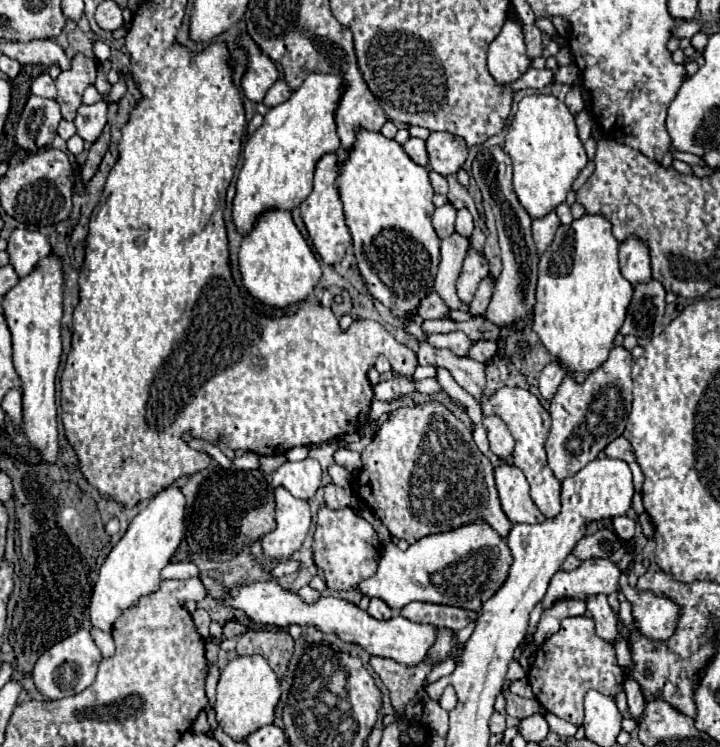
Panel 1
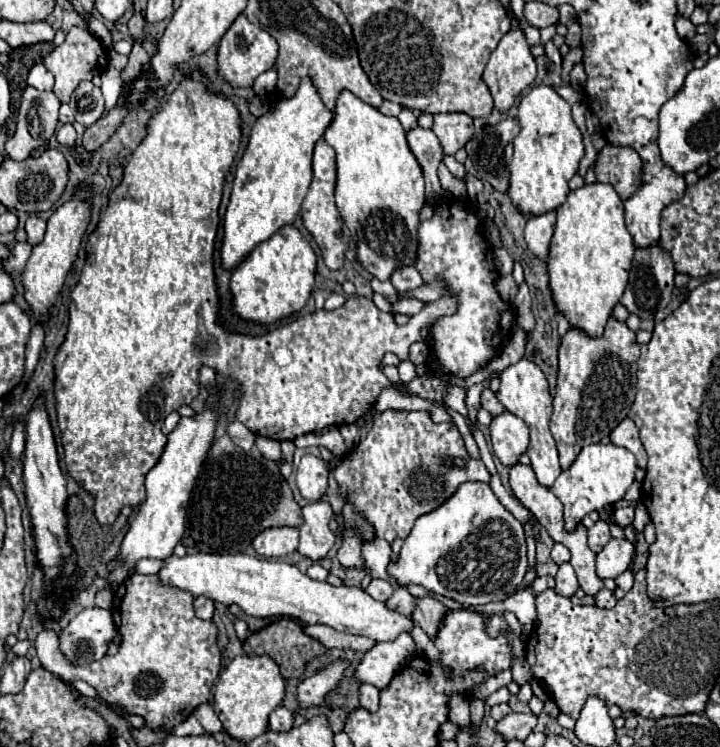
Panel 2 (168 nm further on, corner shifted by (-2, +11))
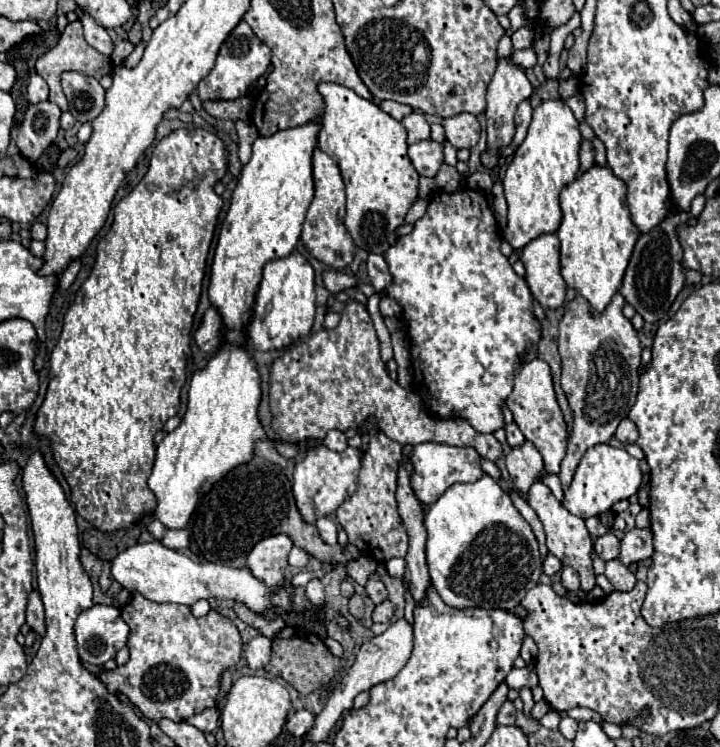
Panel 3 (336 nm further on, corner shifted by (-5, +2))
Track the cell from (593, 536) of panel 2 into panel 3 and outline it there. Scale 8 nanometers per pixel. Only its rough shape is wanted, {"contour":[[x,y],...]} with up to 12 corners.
{"contour":[[613,532],[595,540],[605,562],[619,556],[619,538]]}

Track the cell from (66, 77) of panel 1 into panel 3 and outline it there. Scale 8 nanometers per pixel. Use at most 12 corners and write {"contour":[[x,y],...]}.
{"contour":[[81,20],[69,22],[37,60],[35,72],[49,84],[49,100],[63,112],[61,72],[101,78],[111,58],[85,42]]}

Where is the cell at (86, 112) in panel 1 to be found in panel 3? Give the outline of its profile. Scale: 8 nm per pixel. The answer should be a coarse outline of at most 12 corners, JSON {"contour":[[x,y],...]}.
{"contour":[[71,70],[61,74],[69,112],[91,122],[105,106],[97,78]]}

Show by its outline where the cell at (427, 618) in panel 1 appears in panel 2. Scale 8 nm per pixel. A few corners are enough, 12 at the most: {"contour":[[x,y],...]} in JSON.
{"contour":[[398,587],[386,607],[410,617],[416,597]]}

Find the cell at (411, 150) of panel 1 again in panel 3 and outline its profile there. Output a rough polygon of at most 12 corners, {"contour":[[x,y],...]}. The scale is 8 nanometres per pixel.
{"contour":[[435,140],[409,146],[421,176],[433,178],[443,164],[443,146]]}

